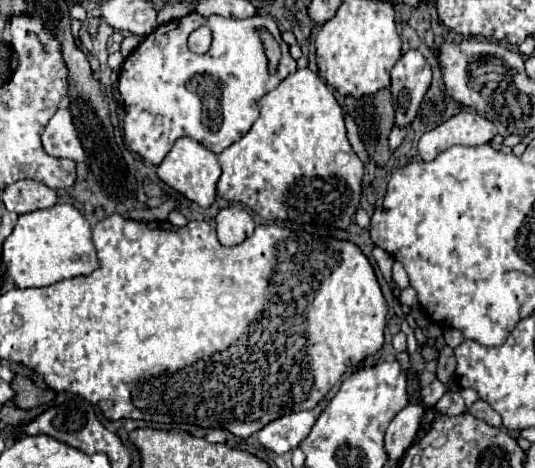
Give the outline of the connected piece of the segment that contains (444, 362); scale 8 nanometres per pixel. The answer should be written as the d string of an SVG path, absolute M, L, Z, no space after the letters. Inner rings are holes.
M445 346L440 350L437 359L436 377L441 382L449 382L455 376L456 359L454 357L454 351L449 346Z

